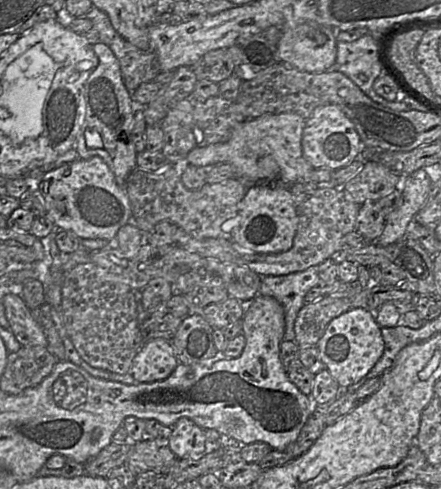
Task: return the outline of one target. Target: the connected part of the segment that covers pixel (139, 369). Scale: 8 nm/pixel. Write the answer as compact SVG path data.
M155 338L143 343L129 373L137 383L151 383L167 378L178 364L172 342Z

